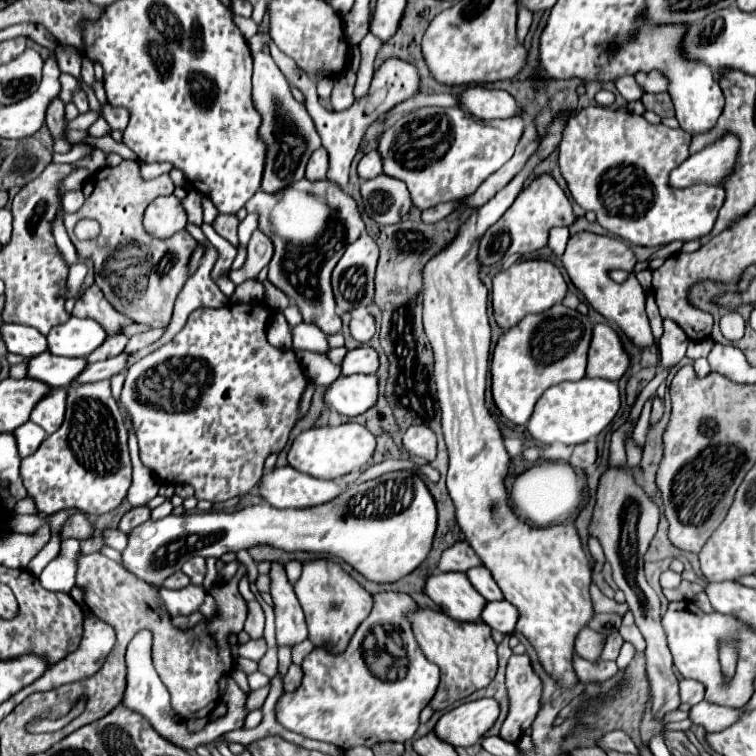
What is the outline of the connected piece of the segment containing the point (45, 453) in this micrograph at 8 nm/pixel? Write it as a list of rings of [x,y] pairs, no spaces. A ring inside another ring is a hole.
[[[109,380],[75,384],[67,394],[67,412],[61,428],[47,436],[41,446],[21,460],[21,480],[41,514],[55,514],[63,508],[79,508],[85,514],[105,514],[117,508],[131,486],[131,458],[127,448],[127,428],[121,410],[111,396]]]

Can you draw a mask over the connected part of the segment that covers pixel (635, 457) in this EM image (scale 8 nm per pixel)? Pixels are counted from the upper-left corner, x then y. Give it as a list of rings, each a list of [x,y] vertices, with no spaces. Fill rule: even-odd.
[[[632,437],[626,441],[627,466],[634,468],[639,466],[642,458],[642,450],[636,446]]]

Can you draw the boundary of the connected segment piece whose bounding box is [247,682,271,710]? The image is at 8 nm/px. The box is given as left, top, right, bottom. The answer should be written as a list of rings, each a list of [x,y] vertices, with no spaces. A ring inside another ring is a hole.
[[[269,682],[267,686],[263,686],[263,688],[255,690],[255,692],[251,692],[251,694],[249,694],[249,700],[247,700],[247,704],[249,704],[247,708],[249,708],[249,710],[261,708],[263,702],[265,702],[265,698],[267,698],[267,694],[269,694],[269,688],[271,688],[271,682]]]

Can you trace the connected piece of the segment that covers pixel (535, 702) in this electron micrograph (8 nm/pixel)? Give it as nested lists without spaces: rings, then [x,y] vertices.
[[[527,654],[511,656],[507,664],[507,696],[509,714],[499,730],[499,736],[507,742],[517,742],[523,732],[533,724],[541,710],[543,682],[535,674]]]

